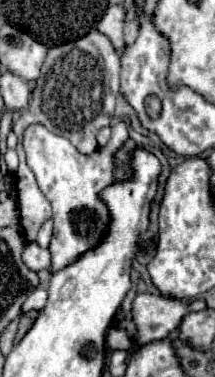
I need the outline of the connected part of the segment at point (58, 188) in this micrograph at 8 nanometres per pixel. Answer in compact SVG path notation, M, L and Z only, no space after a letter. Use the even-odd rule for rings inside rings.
M120 121L112 127L112 137L102 149L96 149L94 153L85 155L76 147L72 147L72 143L66 137L48 131L40 123L26 127L24 151L28 167L34 171L40 191L52 205L52 221L54 221L54 235L50 241L52 273L72 265L86 251L96 249L104 241L108 233L106 229L110 225L110 211L106 203L98 197L98 193L108 185L116 183L114 155L126 143L126 139L128 139L128 127Z

